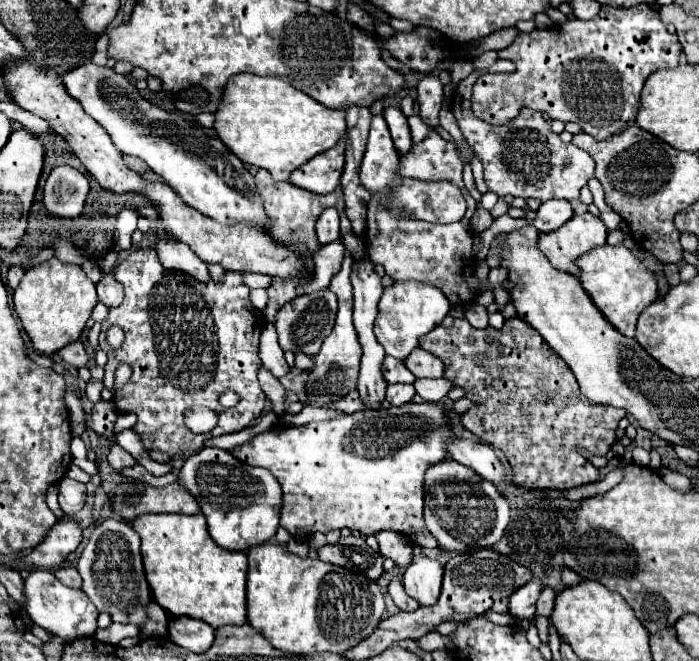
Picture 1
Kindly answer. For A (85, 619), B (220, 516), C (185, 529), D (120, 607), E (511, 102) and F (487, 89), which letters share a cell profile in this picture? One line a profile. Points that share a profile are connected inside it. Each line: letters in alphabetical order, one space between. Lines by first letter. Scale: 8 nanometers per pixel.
A
B
C
D
E F

